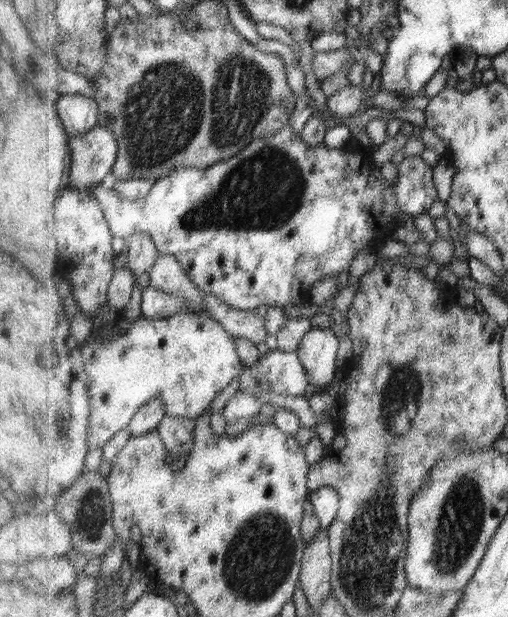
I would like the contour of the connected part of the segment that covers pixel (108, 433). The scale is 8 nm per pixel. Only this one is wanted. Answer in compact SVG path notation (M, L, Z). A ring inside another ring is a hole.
M187 311L159 319L139 316L129 330L121 331L121 336L113 333L107 341L88 338L81 345L91 396L89 450L103 448L117 433L127 429L133 417L149 400L163 400L169 416L197 420L213 404L213 399L236 381L245 366L236 347L237 339L209 316Z

